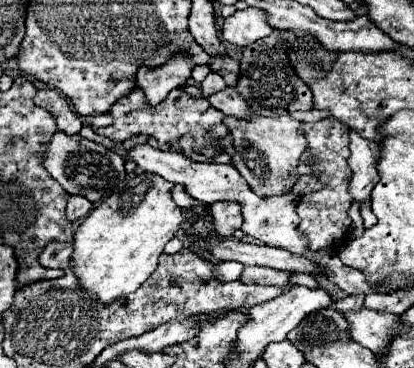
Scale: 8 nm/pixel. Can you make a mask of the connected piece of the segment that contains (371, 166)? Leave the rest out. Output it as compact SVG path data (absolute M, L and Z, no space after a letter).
M351 130L349 136L351 136L351 142L349 142L351 156L347 162L349 162L349 168L353 170L349 192L359 204L363 204L365 200L371 198L371 190L379 182L377 162L381 156L381 148L379 148L379 142L375 140L359 138L355 130Z

